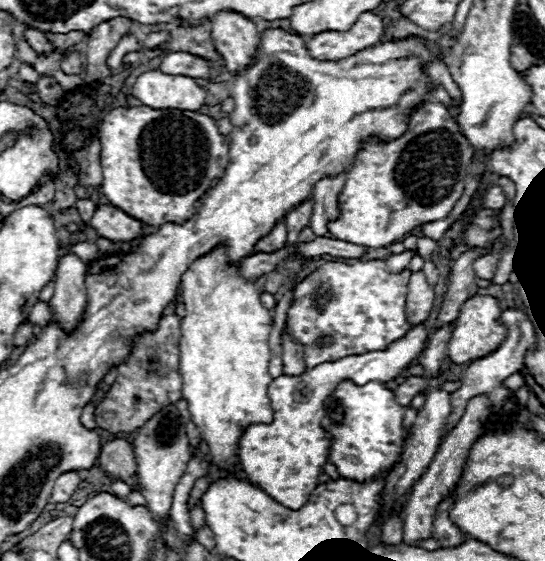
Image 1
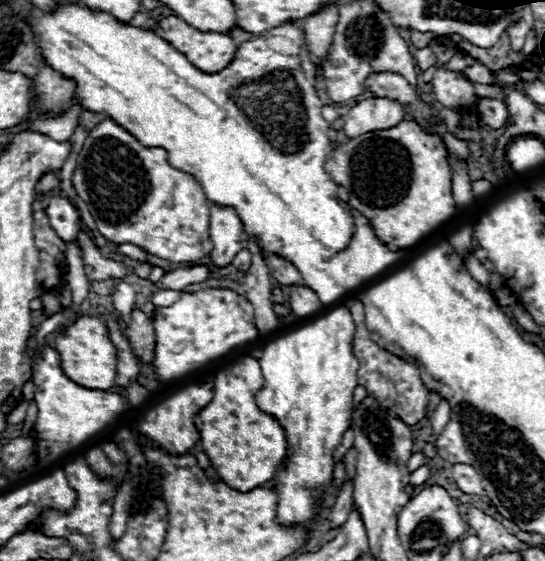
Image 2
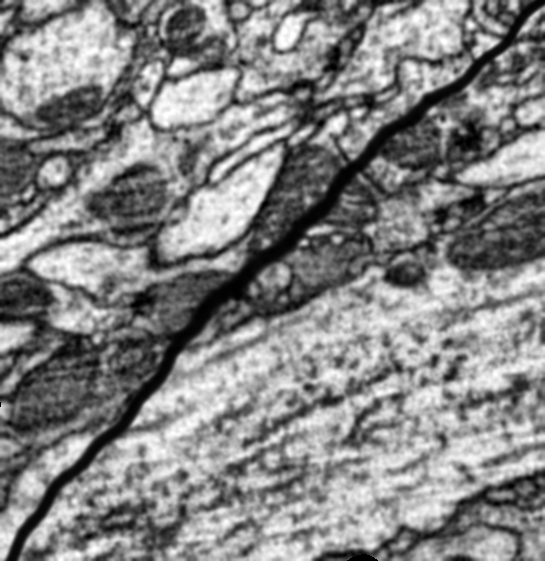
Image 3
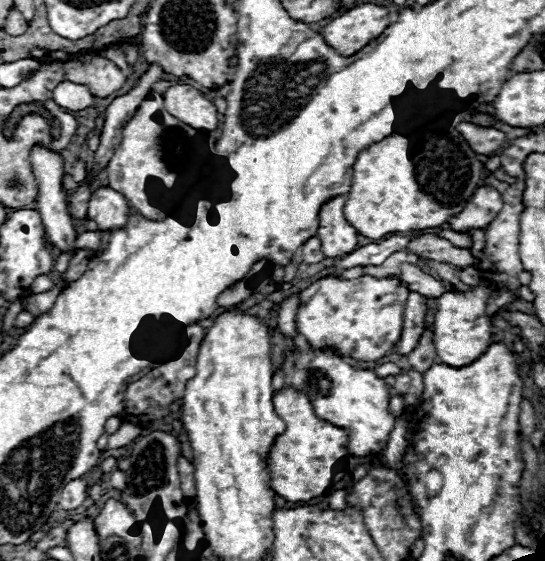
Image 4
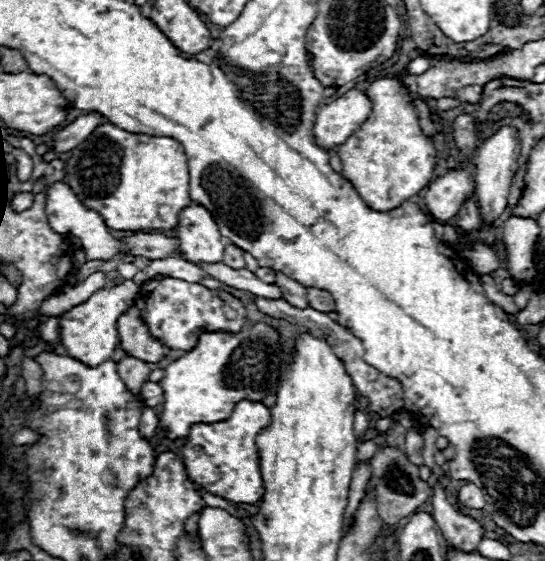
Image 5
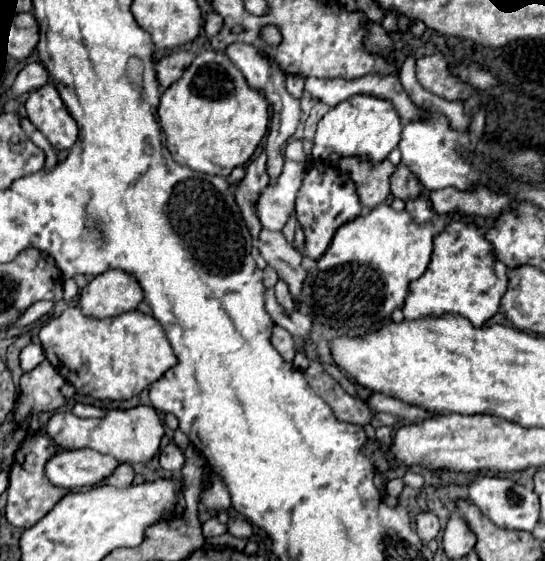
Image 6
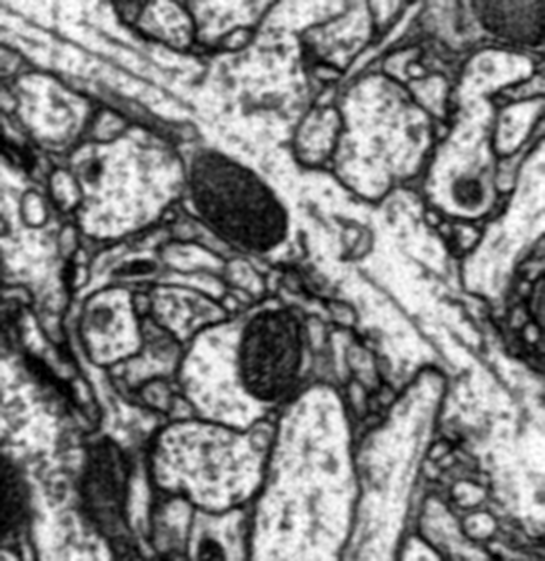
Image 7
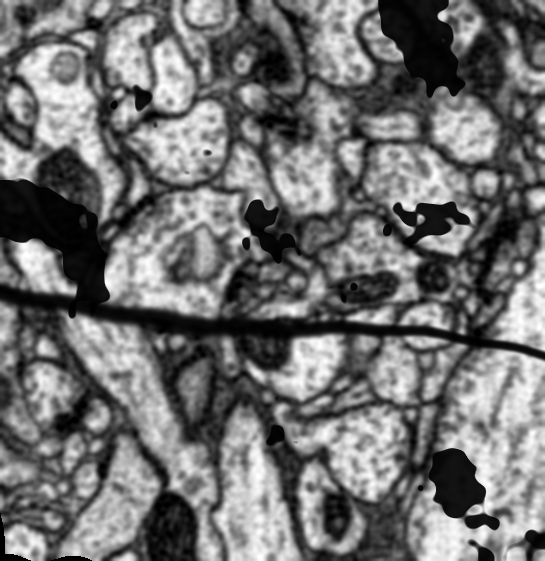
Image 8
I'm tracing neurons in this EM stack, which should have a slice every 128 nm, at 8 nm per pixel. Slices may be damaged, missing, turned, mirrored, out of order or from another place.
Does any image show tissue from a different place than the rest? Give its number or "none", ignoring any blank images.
3

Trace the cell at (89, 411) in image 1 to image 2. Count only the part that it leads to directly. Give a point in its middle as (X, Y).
(440, 417)

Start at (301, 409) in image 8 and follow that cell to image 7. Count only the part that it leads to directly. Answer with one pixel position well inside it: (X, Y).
(181, 410)

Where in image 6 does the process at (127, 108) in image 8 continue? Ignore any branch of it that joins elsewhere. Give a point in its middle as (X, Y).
(46, 377)

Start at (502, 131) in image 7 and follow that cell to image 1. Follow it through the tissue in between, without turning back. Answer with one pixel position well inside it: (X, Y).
(69, 303)

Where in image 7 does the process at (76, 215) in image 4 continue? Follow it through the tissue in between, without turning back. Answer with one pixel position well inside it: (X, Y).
(467, 237)

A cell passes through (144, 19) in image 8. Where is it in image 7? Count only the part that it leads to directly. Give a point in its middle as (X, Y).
(394, 66)

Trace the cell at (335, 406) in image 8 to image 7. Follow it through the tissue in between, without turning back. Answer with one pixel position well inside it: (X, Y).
(157, 395)

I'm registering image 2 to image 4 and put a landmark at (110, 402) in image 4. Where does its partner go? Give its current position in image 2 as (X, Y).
(427, 388)

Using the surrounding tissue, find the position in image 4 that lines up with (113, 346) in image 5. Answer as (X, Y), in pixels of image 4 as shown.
(431, 346)

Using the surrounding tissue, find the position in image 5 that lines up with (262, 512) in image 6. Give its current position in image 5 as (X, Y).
(498, 332)

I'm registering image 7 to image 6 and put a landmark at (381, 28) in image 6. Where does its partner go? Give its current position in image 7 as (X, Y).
(0, 318)

